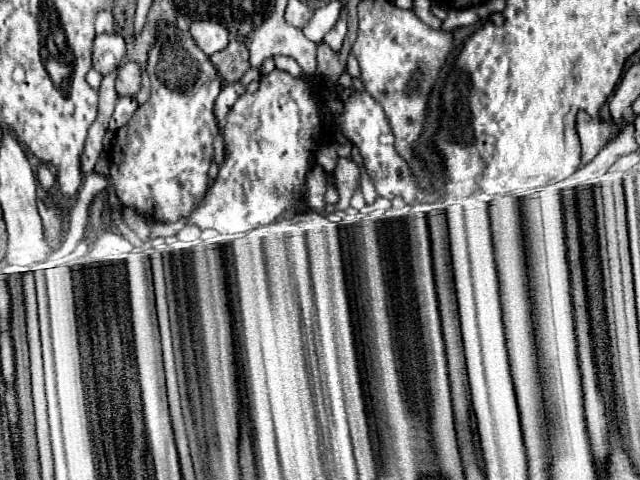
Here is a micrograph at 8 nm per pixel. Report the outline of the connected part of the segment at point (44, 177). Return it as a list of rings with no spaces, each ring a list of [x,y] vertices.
[[[43,163],[37,167],[37,181],[43,191],[51,191],[55,187],[55,175]]]

